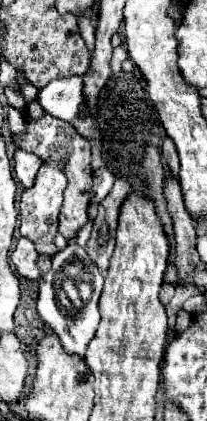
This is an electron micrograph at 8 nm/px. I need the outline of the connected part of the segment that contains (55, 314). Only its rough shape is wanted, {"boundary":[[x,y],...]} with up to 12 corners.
{"boundary":[[68,244],[40,278],[36,312],[84,360],[104,278]]}

